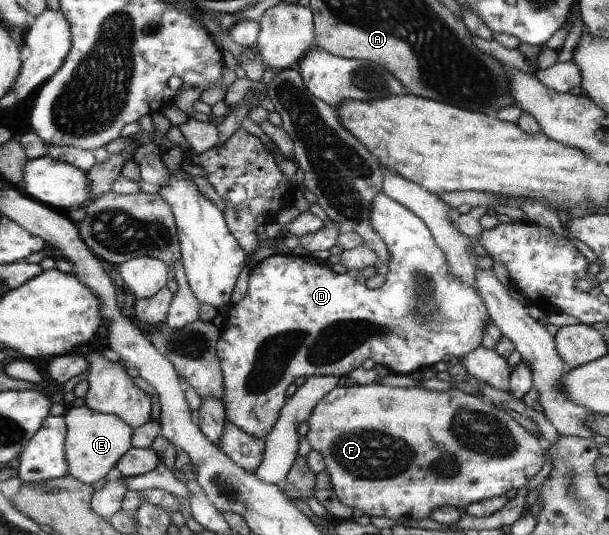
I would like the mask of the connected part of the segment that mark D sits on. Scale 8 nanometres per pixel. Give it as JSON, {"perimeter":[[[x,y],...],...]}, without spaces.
{"perimeter":[[[383,192],[376,193],[374,195],[374,199],[372,199],[372,203],[370,203],[370,224],[372,224],[372,228],[380,234],[381,240],[387,245],[388,251],[390,252],[390,260],[388,260],[389,271],[386,274],[386,282],[380,287],[376,289],[370,289],[366,286],[357,285],[354,278],[348,273],[337,273],[330,267],[330,264],[327,262],[322,262],[320,259],[311,256],[309,253],[295,252],[291,254],[273,254],[270,257],[262,259],[257,263],[257,266],[251,269],[249,281],[248,281],[248,291],[243,299],[241,299],[238,303],[233,303],[230,308],[230,314],[226,314],[224,320],[226,323],[222,325],[220,336],[217,342],[217,355],[221,362],[221,370],[223,374],[224,380],[224,402],[223,405],[226,408],[226,417],[227,420],[232,422],[232,424],[236,424],[236,426],[240,426],[244,432],[248,432],[248,434],[252,434],[252,436],[256,436],[256,439],[265,439],[265,436],[268,436],[268,433],[272,430],[272,427],[275,426],[278,418],[278,412],[280,412],[280,408],[283,408],[284,402],[286,402],[286,398],[284,398],[284,390],[286,390],[286,386],[289,386],[296,380],[296,378],[300,378],[300,376],[306,376],[310,378],[310,376],[343,376],[345,373],[349,373],[351,370],[362,366],[362,361],[370,358],[376,362],[376,365],[384,365],[389,367],[389,369],[393,373],[399,373],[403,375],[409,375],[410,373],[421,371],[422,369],[430,368],[435,365],[437,362],[440,362],[444,356],[448,356],[448,354],[452,354],[452,356],[457,356],[458,358],[462,358],[464,355],[470,354],[470,352],[476,350],[478,347],[483,344],[483,336],[484,330],[487,330],[488,322],[491,322],[490,314],[487,312],[487,305],[484,304],[483,297],[479,295],[478,292],[467,281],[460,280],[460,276],[456,276],[455,273],[451,272],[451,266],[448,265],[447,254],[444,254],[442,248],[435,240],[435,236],[431,232],[431,228],[428,224],[420,217],[417,213],[412,212],[406,205],[400,204],[400,201],[397,201],[393,197],[386,196]]]}

